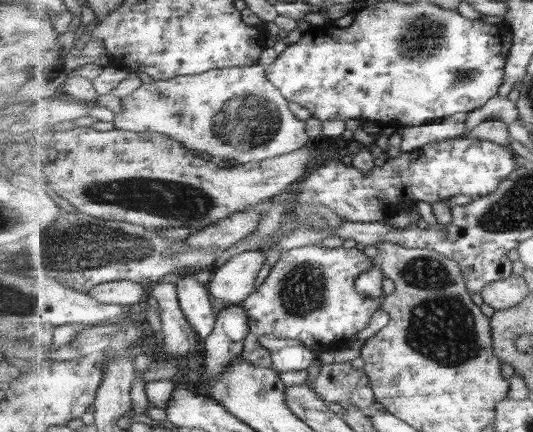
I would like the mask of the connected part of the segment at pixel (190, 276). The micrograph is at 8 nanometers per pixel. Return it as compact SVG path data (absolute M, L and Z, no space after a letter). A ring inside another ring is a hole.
M196 272L187 273L175 284L181 309L191 323L193 331L204 340L215 330L217 315L207 283L201 283L195 276Z

